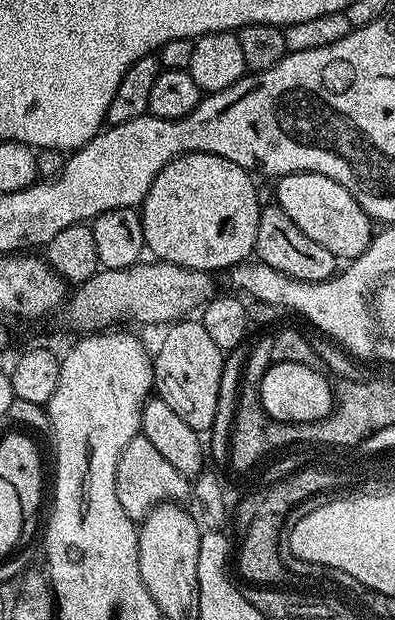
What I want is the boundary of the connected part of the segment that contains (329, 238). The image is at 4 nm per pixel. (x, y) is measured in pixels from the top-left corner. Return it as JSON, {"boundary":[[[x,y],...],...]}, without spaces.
{"boundary":[[[290,173],[277,178],[278,197],[276,204],[320,247],[332,251],[339,259],[353,259],[361,255],[368,247],[372,236],[372,219],[356,203],[356,199],[340,183],[315,173]]]}

